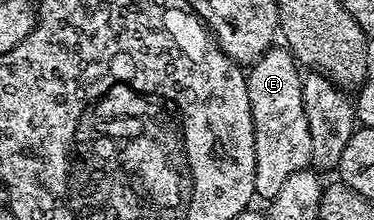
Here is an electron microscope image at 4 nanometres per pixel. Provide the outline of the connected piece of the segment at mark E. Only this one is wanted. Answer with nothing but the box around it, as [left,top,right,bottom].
[245,46,313,202]

